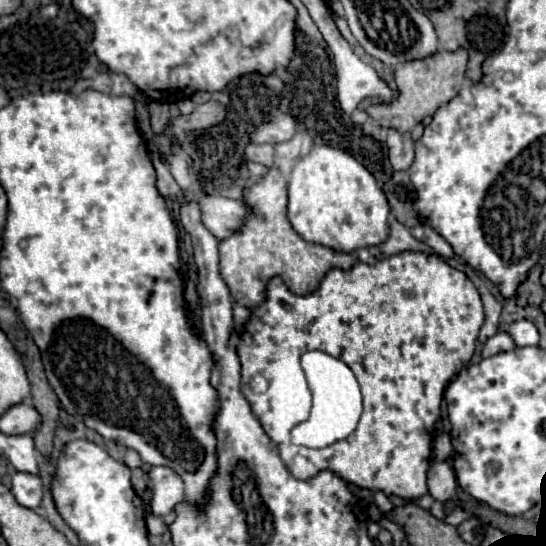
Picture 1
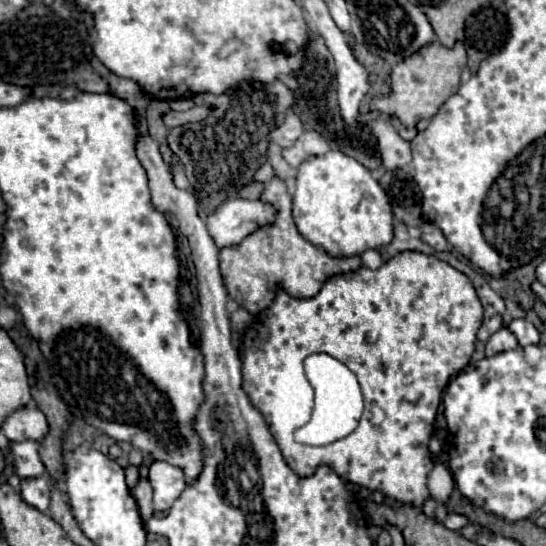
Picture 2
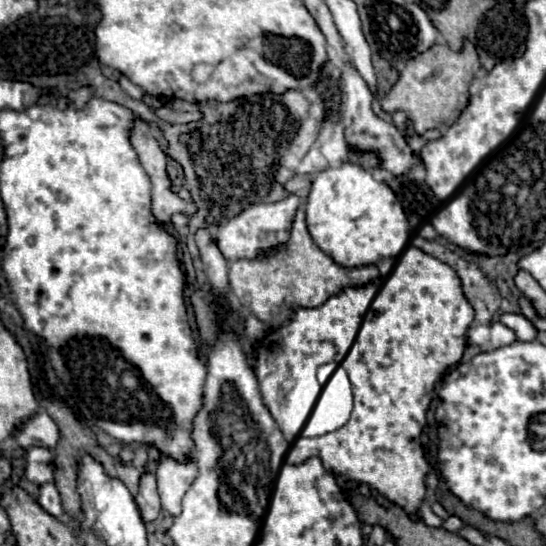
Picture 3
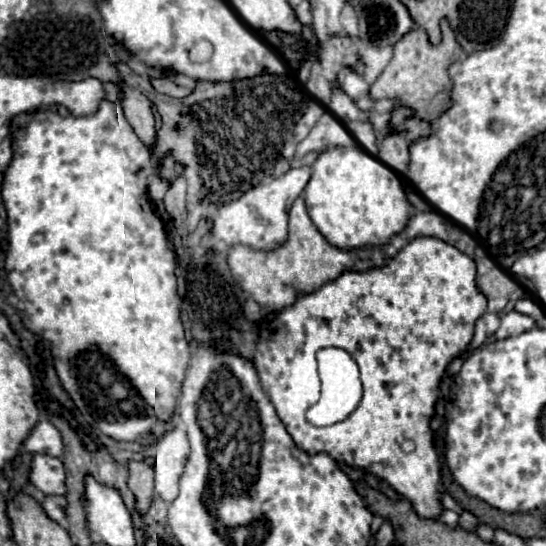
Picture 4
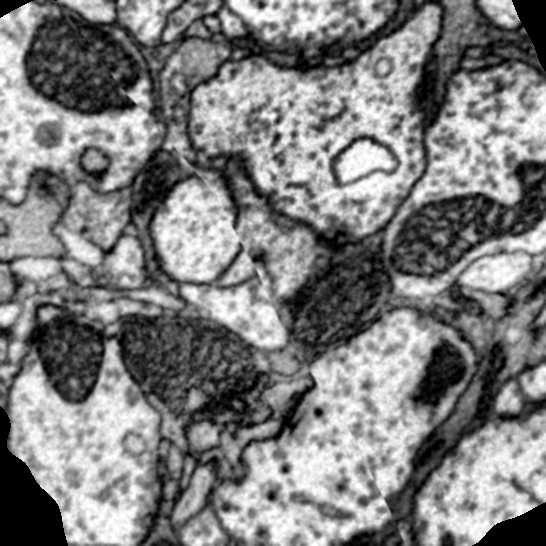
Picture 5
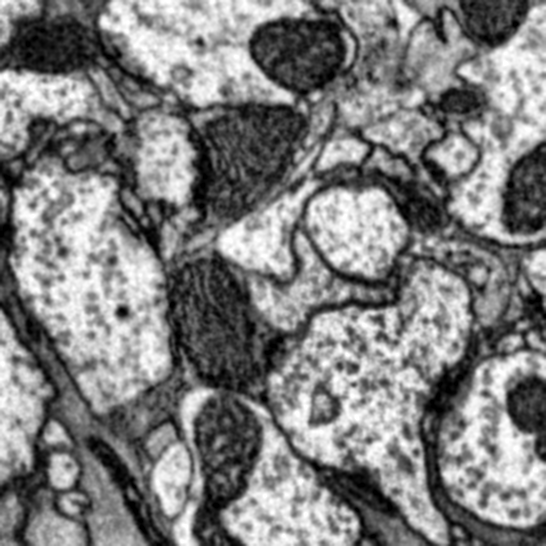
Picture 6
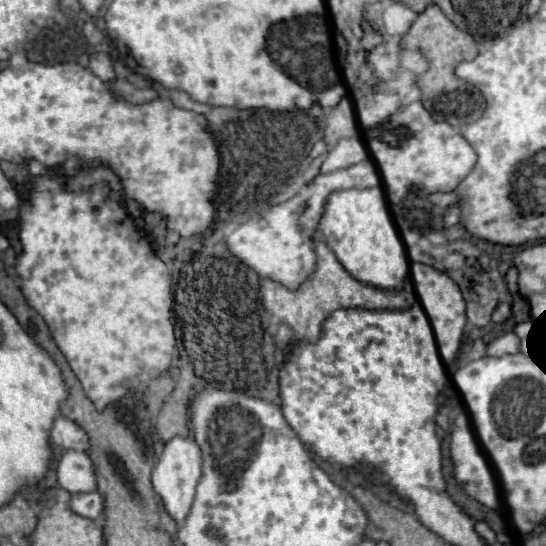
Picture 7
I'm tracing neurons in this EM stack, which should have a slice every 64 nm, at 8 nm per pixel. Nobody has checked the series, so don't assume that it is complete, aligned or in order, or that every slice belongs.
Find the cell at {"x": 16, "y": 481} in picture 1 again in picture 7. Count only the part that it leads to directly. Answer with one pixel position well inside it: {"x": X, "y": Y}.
{"x": 89, "y": 505}

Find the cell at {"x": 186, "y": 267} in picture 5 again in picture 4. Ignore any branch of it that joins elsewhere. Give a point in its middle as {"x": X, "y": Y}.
{"x": 353, "y": 199}

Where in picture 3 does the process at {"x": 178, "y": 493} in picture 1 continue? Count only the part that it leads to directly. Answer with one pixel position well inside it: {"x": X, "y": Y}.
{"x": 175, "y": 479}

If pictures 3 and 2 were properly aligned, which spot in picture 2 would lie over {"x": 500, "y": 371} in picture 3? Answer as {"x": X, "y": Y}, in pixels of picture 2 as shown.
{"x": 506, "y": 375}

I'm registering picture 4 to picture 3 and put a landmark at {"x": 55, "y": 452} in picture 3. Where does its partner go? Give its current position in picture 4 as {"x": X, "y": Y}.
{"x": 52, "y": 457}

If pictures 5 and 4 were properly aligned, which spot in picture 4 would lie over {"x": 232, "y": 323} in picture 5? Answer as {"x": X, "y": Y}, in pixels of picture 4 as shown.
{"x": 259, "y": 198}

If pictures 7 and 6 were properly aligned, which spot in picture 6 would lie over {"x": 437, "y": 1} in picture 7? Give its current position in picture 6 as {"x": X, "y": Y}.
{"x": 445, "y": 0}

